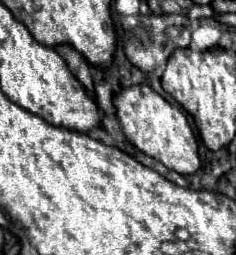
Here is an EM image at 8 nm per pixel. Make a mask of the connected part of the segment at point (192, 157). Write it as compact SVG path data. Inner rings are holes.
M141 84L121 90L115 96L115 108L125 138L131 144L135 144L141 152L153 156L155 160L163 162L169 170L175 170L183 176L195 174L201 168L199 144L189 126L187 116L181 112L181 108L169 104L163 96L159 96L151 86Z

